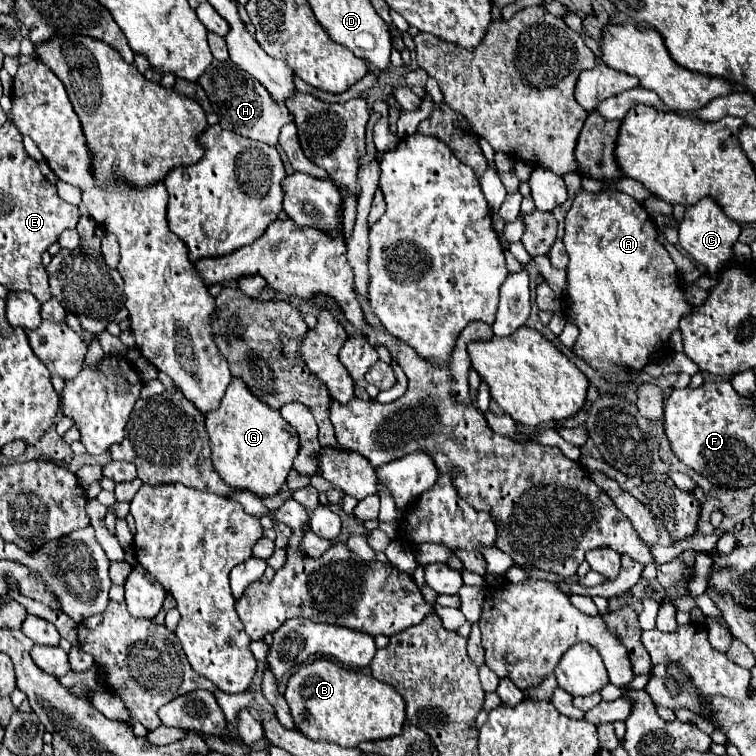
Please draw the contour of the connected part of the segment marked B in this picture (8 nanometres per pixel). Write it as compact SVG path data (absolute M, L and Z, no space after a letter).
M330 660L302 666L286 682L284 694L294 726L310 740L328 740L344 748L356 748L364 740L384 740L402 732L406 714L402 696L370 674L350 672Z

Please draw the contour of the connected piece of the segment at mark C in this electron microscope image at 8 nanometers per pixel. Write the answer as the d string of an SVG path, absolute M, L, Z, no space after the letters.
M704 198L694 206L686 208L684 220L680 222L680 246L698 262L702 264L710 274L720 272L732 258L734 258L734 244L738 242L740 236L740 224L732 222L730 218L726 218L726 214L722 214L720 206L716 206L714 200Z

